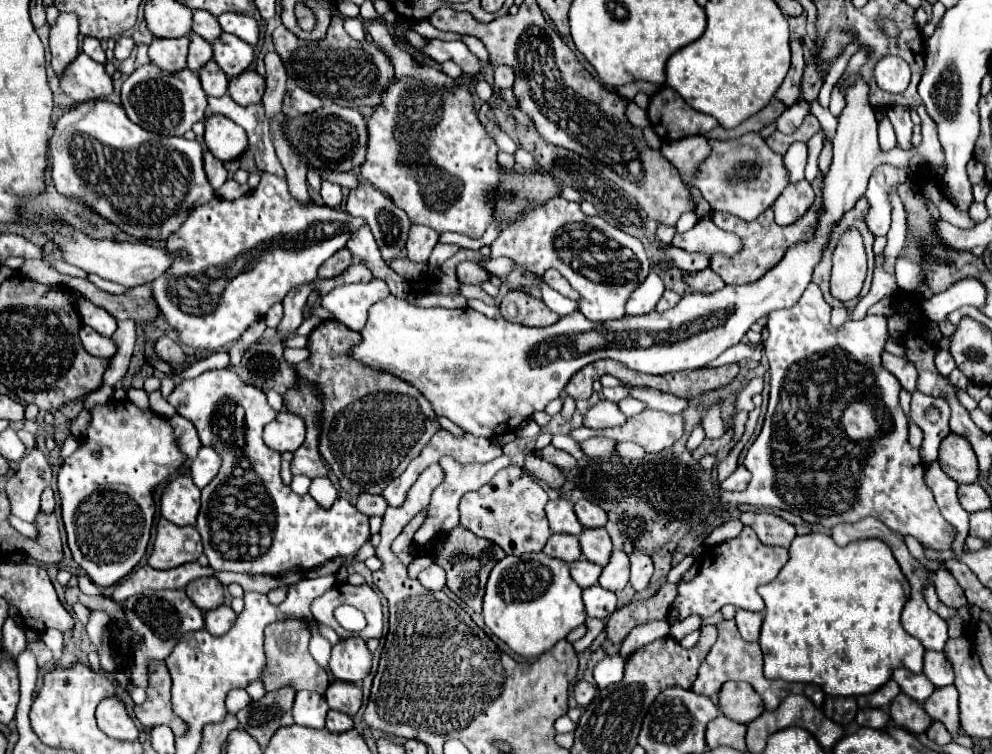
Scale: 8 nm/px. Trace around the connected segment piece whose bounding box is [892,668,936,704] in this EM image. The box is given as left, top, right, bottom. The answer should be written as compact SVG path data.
M904 668L894 670L892 678L898 682L904 694L908 694L910 698L916 698L916 702L920 704L924 704L924 700L936 690L934 684L924 674L912 674L910 670L904 670Z

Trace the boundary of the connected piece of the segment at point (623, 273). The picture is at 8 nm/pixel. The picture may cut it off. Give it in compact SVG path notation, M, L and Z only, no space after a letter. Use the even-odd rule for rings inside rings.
M560 196L550 198L542 206L528 208L522 218L518 218L514 224L504 228L500 232L500 236L492 242L490 256L484 257L479 266L484 268L486 260L498 258L498 256L512 258L524 270L528 270L528 272L532 272L536 276L544 274L548 268L556 268L572 284L572 288L580 294L580 300L578 300L580 312L586 318L590 318L592 322L608 322L608 320L622 318L626 314L626 300L638 288L640 280L642 282L646 280L648 270L650 270L648 256L646 256L644 246L642 246L642 242L638 238L634 238L634 236L610 226L600 216L586 216L580 210L578 202L570 202L570 200L564 200Z

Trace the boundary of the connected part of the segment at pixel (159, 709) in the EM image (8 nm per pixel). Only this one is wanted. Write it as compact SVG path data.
M162 660L148 662L148 688L146 700L142 704L134 704L134 714L142 722L142 726L150 728L156 724L166 724L172 728L174 736L186 734L184 720L172 714L170 704L170 674Z

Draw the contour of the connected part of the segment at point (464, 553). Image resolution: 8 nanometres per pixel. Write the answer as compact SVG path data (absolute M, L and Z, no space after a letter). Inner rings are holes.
M456 526L438 544L438 548L434 552L434 562L446 570L446 580L448 580L446 586L460 600L464 600L474 612L480 612L482 596L484 596L484 586L486 586L488 574L496 566L496 562L500 562L504 556L506 554L504 554L504 550L498 544L494 544L494 542L490 542L486 538L480 538L480 536L472 534L464 526Z

